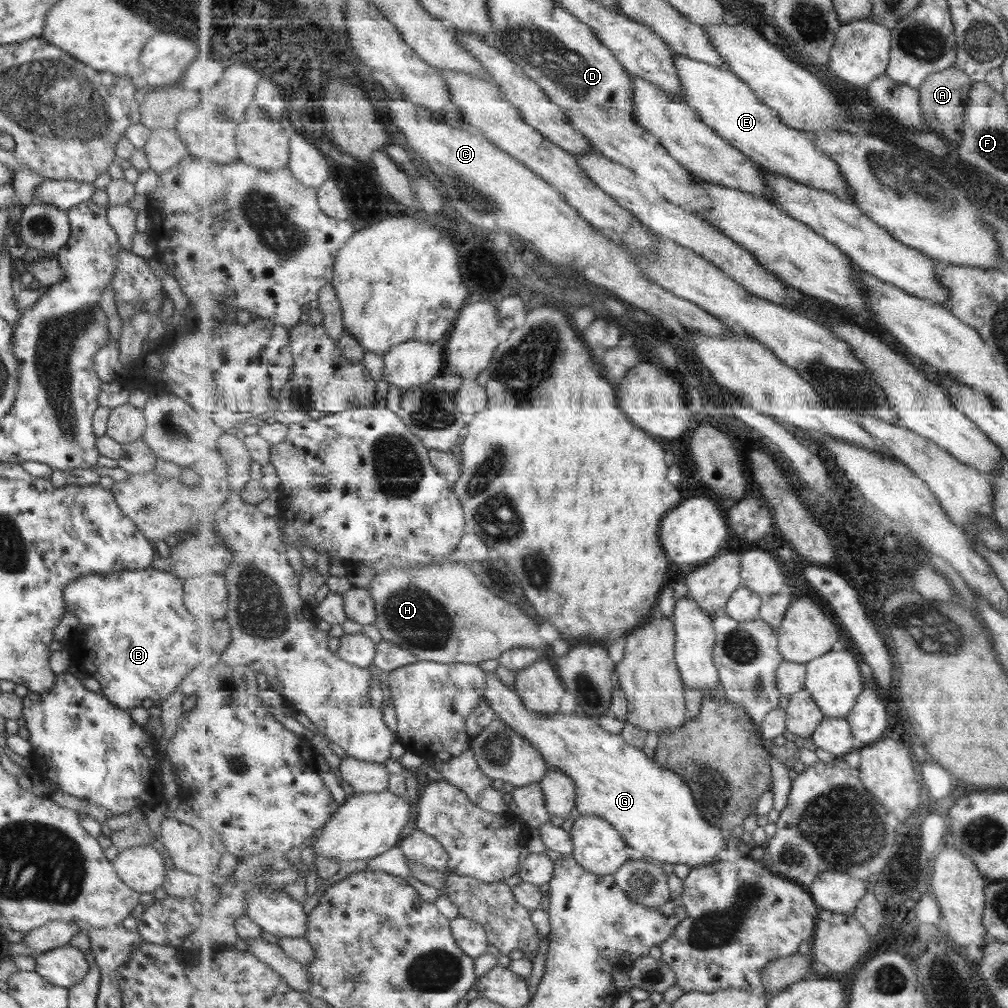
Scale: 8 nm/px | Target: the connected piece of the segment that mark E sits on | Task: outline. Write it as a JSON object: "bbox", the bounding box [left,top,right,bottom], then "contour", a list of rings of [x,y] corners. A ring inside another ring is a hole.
{"bbox":[675,53,855,202],"contour":[[[679,53],[676,54],[675,66],[678,66],[679,76],[682,78],[682,91],[686,94],[686,103],[698,111],[702,121],[717,132],[719,137],[731,142],[733,147],[739,148],[739,151],[747,157],[755,159],[761,168],[771,174],[791,178],[811,188],[827,190],[827,192],[838,195],[840,199],[855,202],[854,192],[848,185],[847,176],[843,175],[839,162],[835,162],[832,156],[825,155],[819,150],[817,142],[815,142],[816,136],[807,131],[787,126],[787,123],[784,123],[779,116],[779,111],[767,106],[743,78],[739,78],[729,69],[711,66],[706,62]]]}

